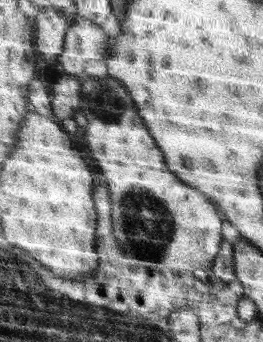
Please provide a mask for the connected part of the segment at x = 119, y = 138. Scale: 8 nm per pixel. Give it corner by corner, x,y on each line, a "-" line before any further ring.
107,75
86,77
82,89
81,110
88,119
87,133
90,149
93,149
92,157
109,179
111,191
115,191
115,235
123,239
122,248
126,255
145,257
143,261
136,261
141,266
145,265
144,268
161,272
200,269
212,273
226,239
219,207
205,193
183,183
167,167
163,151
157,147
155,137
151,135
145,119
139,115
139,109
125,87
119,79

